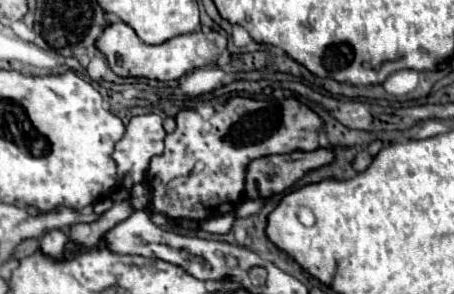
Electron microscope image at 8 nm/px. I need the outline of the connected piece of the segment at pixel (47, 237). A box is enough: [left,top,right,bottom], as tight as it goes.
[39,229,75,259]

